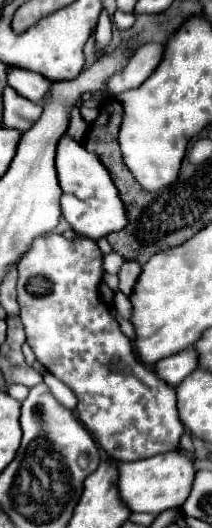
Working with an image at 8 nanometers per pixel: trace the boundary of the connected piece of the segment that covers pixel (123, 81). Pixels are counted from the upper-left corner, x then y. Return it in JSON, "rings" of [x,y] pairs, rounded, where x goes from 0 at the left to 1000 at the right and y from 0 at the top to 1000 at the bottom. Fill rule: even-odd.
{"rings":[[[675,83],[675,87],[637,91],[618,98],[618,106],[599,110],[590,125],[514,148],[505,174],[552,182],[608,167],[665,163],[693,152],[693,144],[712,144],[722,129],[750,121],[759,87],[769,83]]]}

